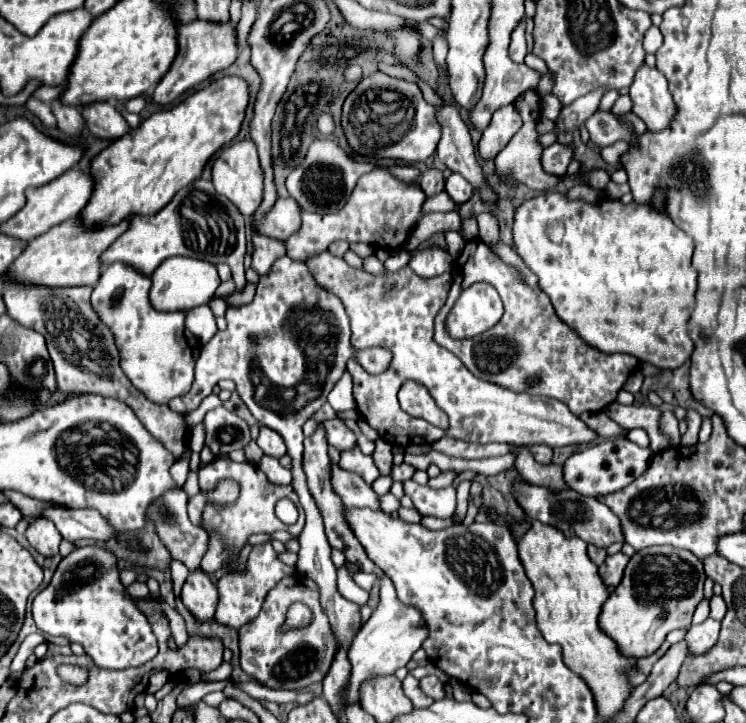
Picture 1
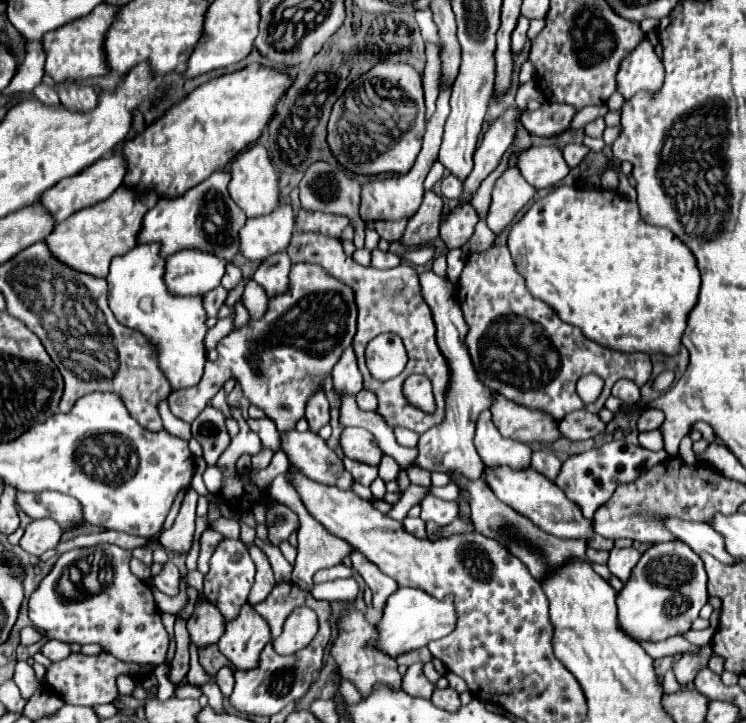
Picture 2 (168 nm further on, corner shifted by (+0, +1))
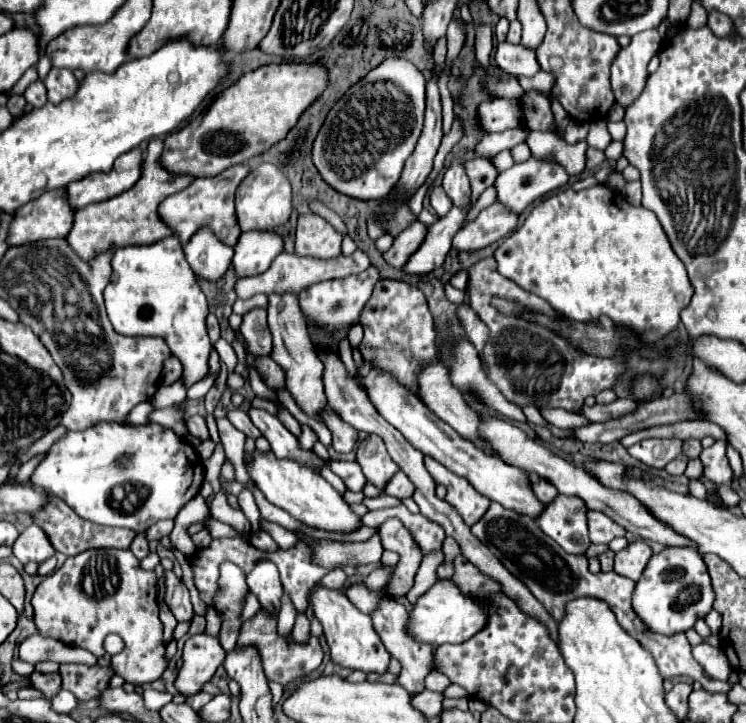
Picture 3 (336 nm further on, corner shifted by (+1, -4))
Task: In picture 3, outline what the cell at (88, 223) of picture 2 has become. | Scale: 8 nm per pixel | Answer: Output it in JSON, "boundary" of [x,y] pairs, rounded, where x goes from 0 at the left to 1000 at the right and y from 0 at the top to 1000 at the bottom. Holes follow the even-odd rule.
{"boundary":[[[216,191],[202,194],[197,202],[192,241],[176,263],[170,263],[149,277],[138,277],[133,282],[119,282],[117,288],[103,290],[101,310],[90,326],[90,335],[101,343],[101,349],[114,362],[119,362],[125,354],[130,354],[133,349],[146,346],[146,343],[205,337],[210,332],[218,332],[218,329],[235,324],[235,321],[229,321],[229,315],[224,315],[224,310],[216,307],[210,288],[224,271],[251,260],[261,249],[261,243],[224,238],[216,227],[216,213],[218,213],[218,194]]]}

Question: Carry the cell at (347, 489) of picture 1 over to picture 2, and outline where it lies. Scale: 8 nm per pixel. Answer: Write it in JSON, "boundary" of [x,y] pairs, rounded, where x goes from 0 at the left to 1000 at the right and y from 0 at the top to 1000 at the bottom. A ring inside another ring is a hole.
{"boundary":[[[386,596],[375,602],[378,624],[386,629],[389,640],[397,643],[410,660],[426,668],[445,668],[456,676],[472,676],[475,663],[461,649],[453,629],[437,615],[434,607],[410,596]]]}

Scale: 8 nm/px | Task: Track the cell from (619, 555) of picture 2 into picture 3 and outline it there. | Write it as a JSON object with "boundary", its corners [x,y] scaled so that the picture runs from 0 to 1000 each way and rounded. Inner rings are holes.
{"boundary":[[[854,747],[835,758],[830,766],[824,766],[824,791],[854,805],[873,769],[875,761],[870,758],[870,752],[865,747]]]}

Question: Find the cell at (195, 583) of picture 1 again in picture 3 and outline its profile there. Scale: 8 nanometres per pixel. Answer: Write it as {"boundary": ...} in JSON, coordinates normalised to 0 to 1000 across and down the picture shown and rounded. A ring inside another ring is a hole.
{"boundary":[[[277,877],[251,882],[245,893],[245,921],[237,929],[235,952],[248,965],[261,963],[286,938],[288,927],[299,918],[302,899],[294,885]]]}

